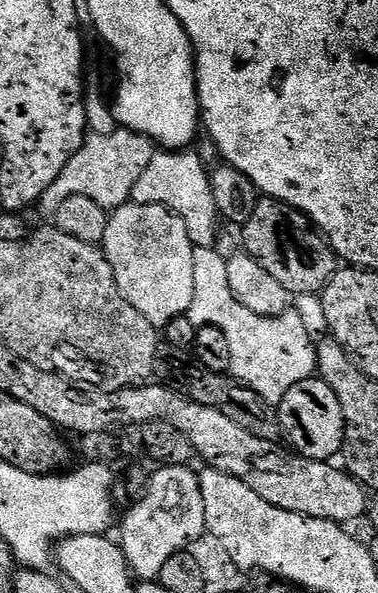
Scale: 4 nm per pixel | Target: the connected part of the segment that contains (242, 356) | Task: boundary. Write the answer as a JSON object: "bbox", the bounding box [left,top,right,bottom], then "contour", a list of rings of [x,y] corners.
{"bbox":[188,246,317,405],"contour":[[[215,246],[196,248],[194,297],[190,301],[188,319],[197,327],[220,329],[229,346],[228,371],[232,378],[249,387],[265,404],[278,405],[286,395],[286,389],[317,374],[313,336],[308,334],[294,309],[281,315],[250,313],[250,309],[230,293],[230,285],[226,281],[226,259],[216,250]]]}

